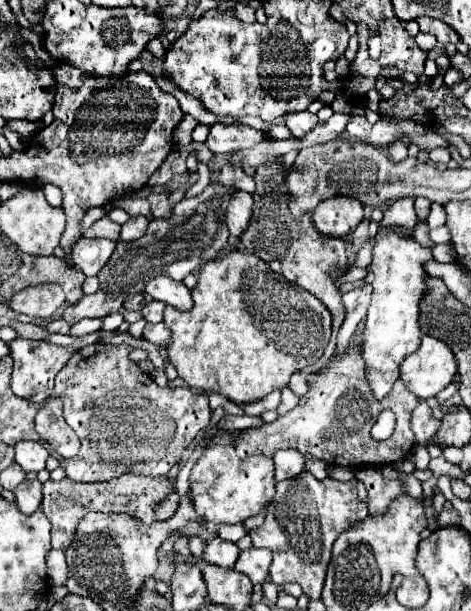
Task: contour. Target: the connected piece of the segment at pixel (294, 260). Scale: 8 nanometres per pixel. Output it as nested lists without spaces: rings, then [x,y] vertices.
[[[271,161],[267,167],[257,167],[255,169],[255,183],[257,189],[253,193],[253,217],[251,225],[243,231],[243,237],[239,237],[239,243],[245,247],[247,253],[257,255],[259,259],[271,263],[273,259],[279,259],[283,265],[283,277],[309,293],[313,293],[323,305],[331,311],[332,333],[324,356],[315,364],[315,371],[319,370],[327,360],[334,354],[337,347],[337,331],[345,319],[345,307],[341,303],[341,295],[337,285],[329,279],[329,269],[333,265],[345,267],[347,265],[347,255],[345,255],[345,241],[337,237],[323,237],[315,229],[315,223],[311,221],[309,213],[303,213],[303,221],[295,221],[291,213],[287,213],[287,201],[283,201],[283,177],[287,177],[287,171],[281,169],[281,161]]]

